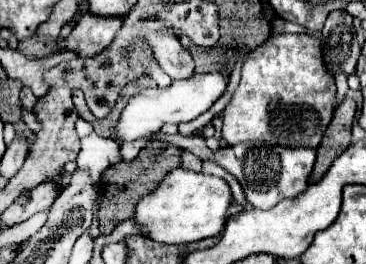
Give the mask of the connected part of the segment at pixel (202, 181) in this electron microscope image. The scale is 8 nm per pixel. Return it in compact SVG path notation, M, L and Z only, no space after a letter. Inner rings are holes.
M178 167L164 177L164 181L136 205L134 221L142 235L166 243L186 245L208 237L218 237L226 225L226 211L232 203L232 189L222 177L188 171Z

